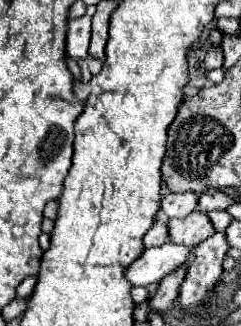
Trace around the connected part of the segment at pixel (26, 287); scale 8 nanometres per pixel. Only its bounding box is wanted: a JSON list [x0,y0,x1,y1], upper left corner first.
[16,277,36,299]

